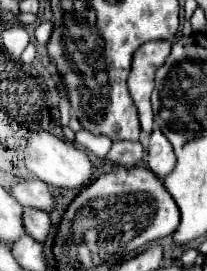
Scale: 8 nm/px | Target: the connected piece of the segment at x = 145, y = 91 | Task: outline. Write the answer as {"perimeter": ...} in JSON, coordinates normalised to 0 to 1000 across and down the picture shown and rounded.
{"perimeter":[[[715,151],[647,196],[647,218],[638,218],[618,328],[667,395],[696,491],[734,491],[725,343],[744,328],[744,269],[754,269],[754,247],[773,247],[792,218],[821,203],[821,173],[831,173],[821,151]]]}

